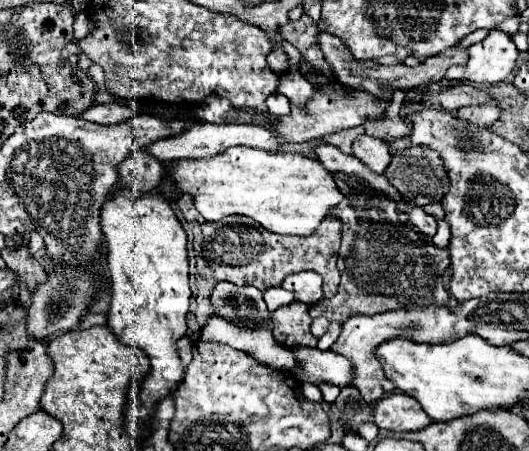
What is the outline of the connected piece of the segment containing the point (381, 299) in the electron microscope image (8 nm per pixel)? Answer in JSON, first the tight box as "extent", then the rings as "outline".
{"extent":[311,174,449,324],"outline":[[[343,174],[337,182],[345,194],[343,202],[331,210],[331,214],[343,222],[343,242],[337,260],[341,284],[333,298],[311,306],[311,318],[325,316],[331,322],[343,324],[357,314],[417,310],[431,304],[445,306],[449,302],[449,292],[443,284],[443,274],[449,266],[447,250],[423,242],[415,226],[401,224],[395,204],[389,204],[389,212],[379,212],[383,208],[379,204],[381,194],[377,190],[367,190],[371,186],[359,176]]]}

